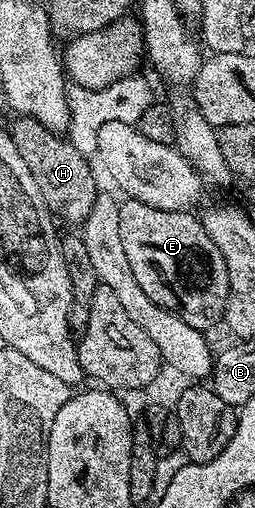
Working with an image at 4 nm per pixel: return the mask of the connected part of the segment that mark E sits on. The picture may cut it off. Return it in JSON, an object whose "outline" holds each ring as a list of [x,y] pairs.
{"outline":[[[125,198],[120,203],[118,229],[122,233],[122,249],[126,249],[126,261],[130,261],[134,281],[138,281],[142,293],[146,293],[154,305],[173,311],[182,321],[186,321],[186,325],[208,333],[215,323],[219,324],[223,320],[230,277],[222,253],[218,253],[218,245],[214,245],[210,233],[206,233],[203,222],[192,214],[191,210],[154,209],[137,199]]]}

